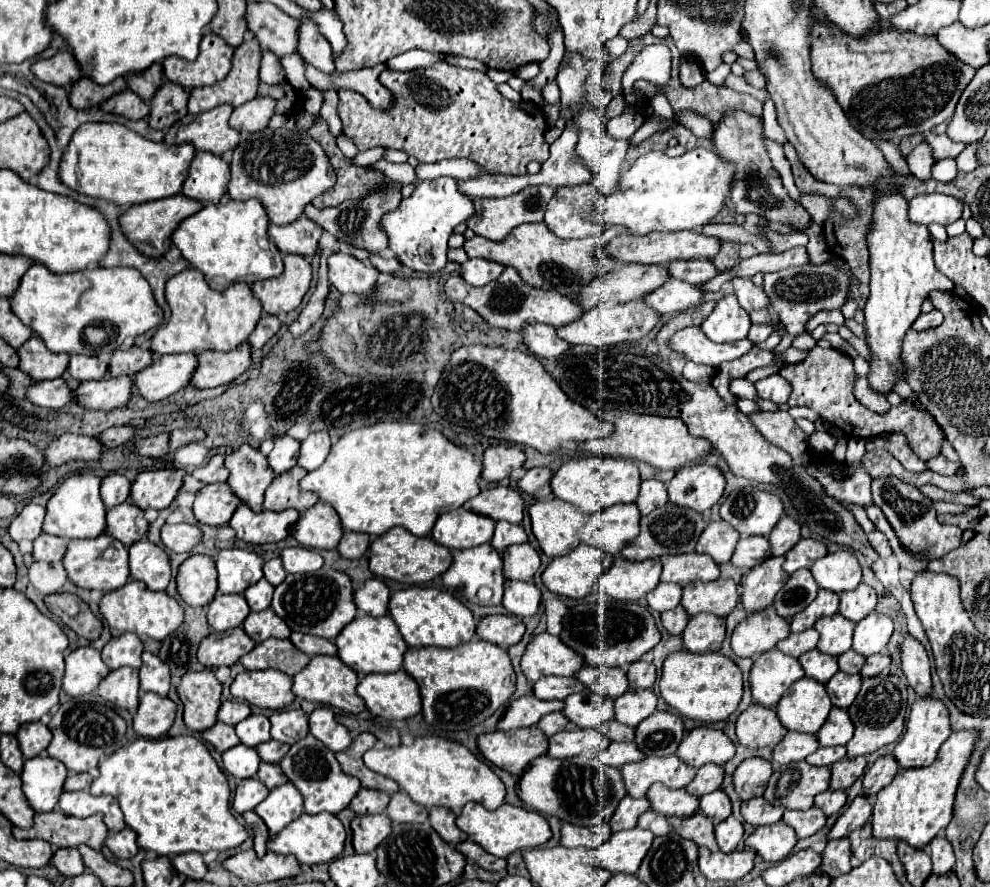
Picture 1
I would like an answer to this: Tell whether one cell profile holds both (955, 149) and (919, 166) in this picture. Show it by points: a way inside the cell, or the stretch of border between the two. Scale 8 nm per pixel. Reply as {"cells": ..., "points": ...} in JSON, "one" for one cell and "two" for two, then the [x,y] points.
{"cells":"two","points":[[923,141],[926,142],[926,144],[928,144],[930,148],[932,148],[932,158],[934,158],[935,162]]}

